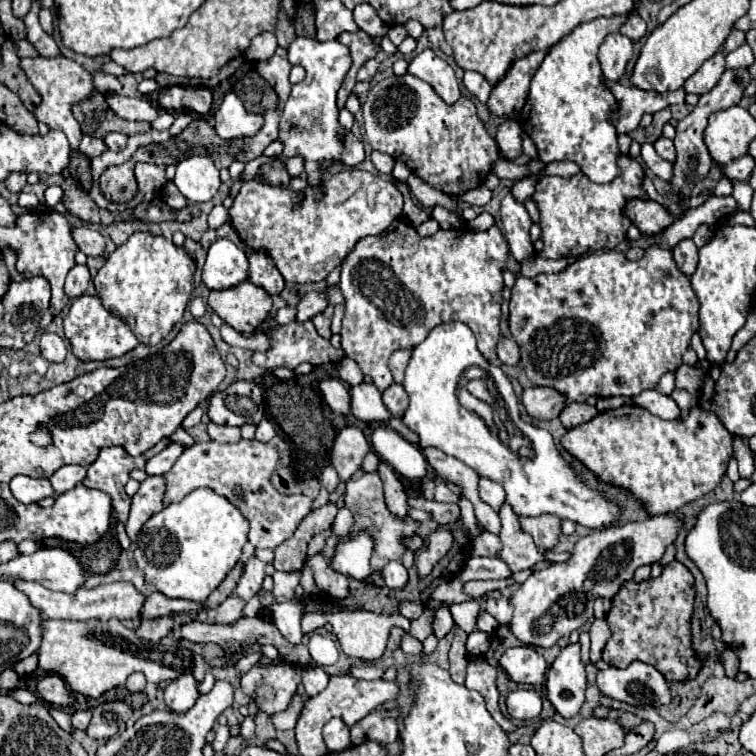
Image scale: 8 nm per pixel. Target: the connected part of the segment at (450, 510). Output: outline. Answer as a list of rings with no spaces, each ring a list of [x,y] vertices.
[[[409,497],[407,503],[410,503],[412,507],[428,511],[438,525],[452,525],[460,519],[458,503],[436,503],[434,500],[428,501],[422,497]]]

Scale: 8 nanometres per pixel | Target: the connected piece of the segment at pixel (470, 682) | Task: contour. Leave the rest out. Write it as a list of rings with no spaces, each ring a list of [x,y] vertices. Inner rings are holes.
[[[484,659],[470,661],[468,673],[466,673],[466,687],[476,689],[486,699],[486,709],[492,713],[492,717],[498,721],[498,725],[504,731],[508,731],[508,733],[516,731],[514,723],[500,713],[498,689],[496,689],[496,669],[492,665],[488,665]]]

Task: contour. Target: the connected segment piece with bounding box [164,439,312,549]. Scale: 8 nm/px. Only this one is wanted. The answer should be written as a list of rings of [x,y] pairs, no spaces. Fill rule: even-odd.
[[[256,439],[238,441],[232,445],[220,445],[216,441],[196,443],[194,447],[186,449],[174,467],[164,475],[166,479],[166,493],[164,505],[182,501],[190,491],[208,487],[218,495],[226,497],[236,509],[248,519],[250,531],[248,541],[256,549],[276,549],[280,543],[290,539],[298,527],[298,523],[310,513],[312,501],[304,495],[282,495],[278,493],[272,483],[270,475],[278,463],[278,449]]]

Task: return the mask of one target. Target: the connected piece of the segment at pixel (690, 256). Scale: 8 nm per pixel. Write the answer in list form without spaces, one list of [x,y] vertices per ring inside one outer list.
[[[682,239],[674,249],[672,249],[672,255],[674,255],[674,261],[678,265],[678,269],[684,273],[684,275],[692,275],[696,271],[696,265],[698,265],[698,247],[694,245],[692,239]]]

